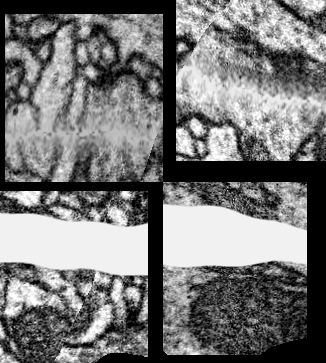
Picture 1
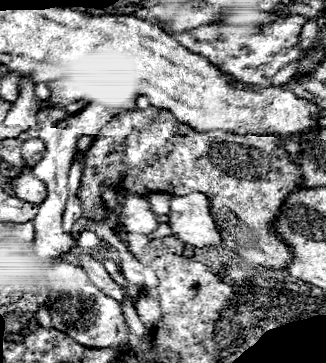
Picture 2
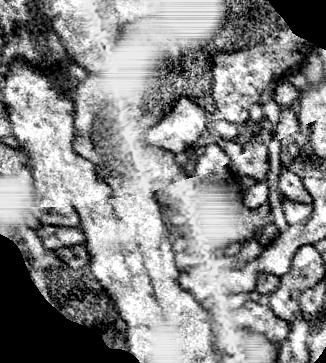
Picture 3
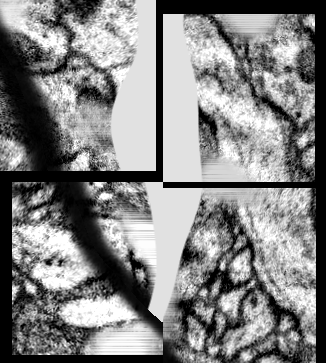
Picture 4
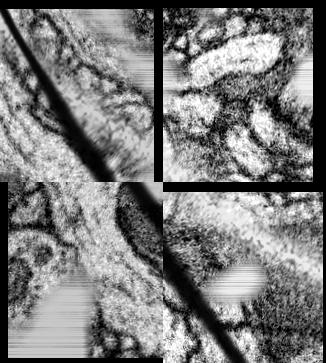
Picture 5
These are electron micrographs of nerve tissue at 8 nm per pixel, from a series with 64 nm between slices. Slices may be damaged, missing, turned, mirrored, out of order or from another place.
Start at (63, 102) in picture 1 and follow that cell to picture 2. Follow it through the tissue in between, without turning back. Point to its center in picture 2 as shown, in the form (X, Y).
(50, 242)

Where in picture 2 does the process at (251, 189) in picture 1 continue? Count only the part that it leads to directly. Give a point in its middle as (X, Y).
(245, 180)

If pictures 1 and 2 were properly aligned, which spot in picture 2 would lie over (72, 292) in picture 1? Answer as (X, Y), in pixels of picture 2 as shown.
(93, 267)

